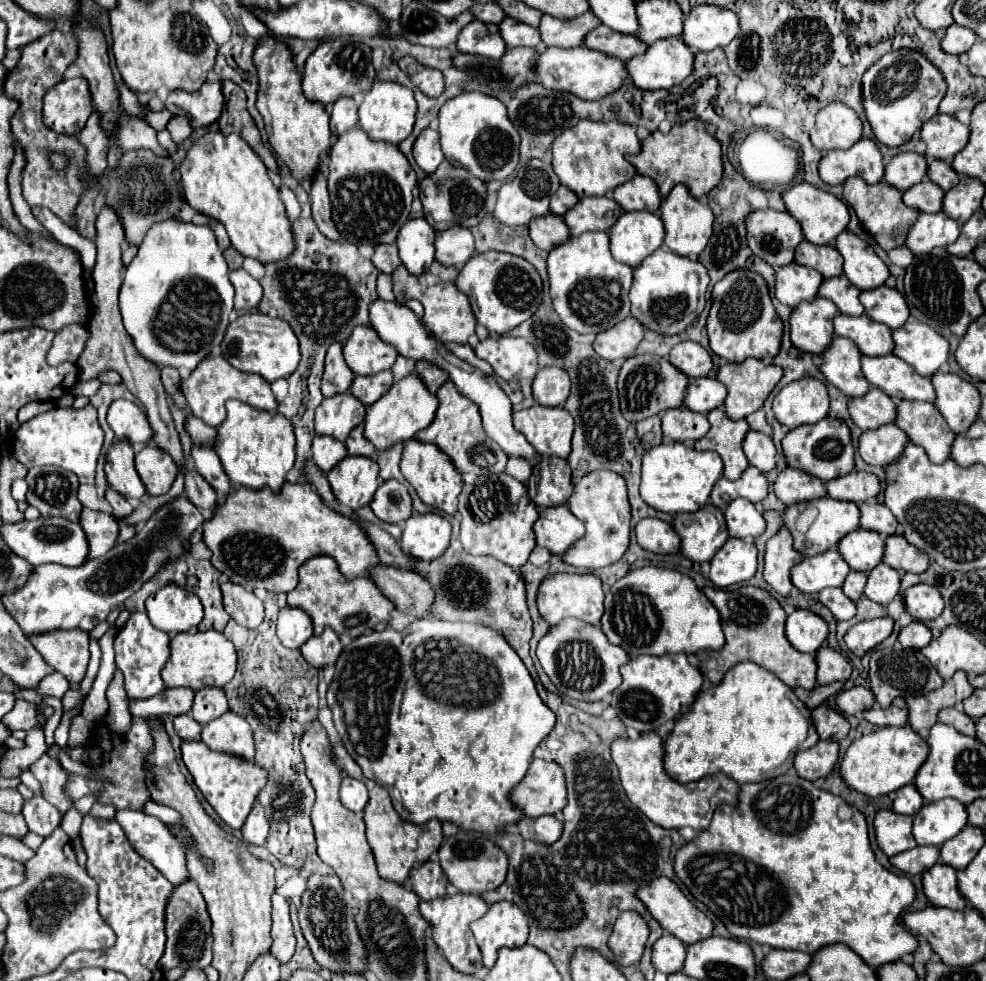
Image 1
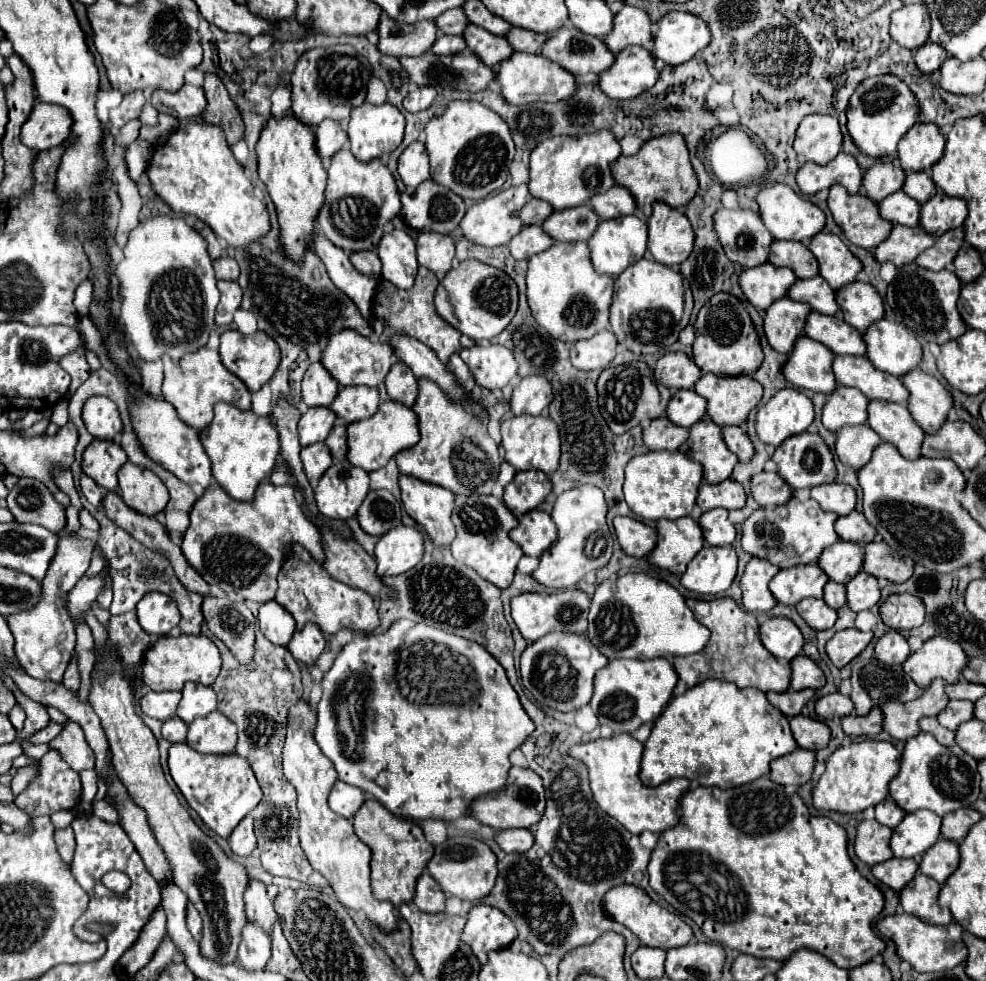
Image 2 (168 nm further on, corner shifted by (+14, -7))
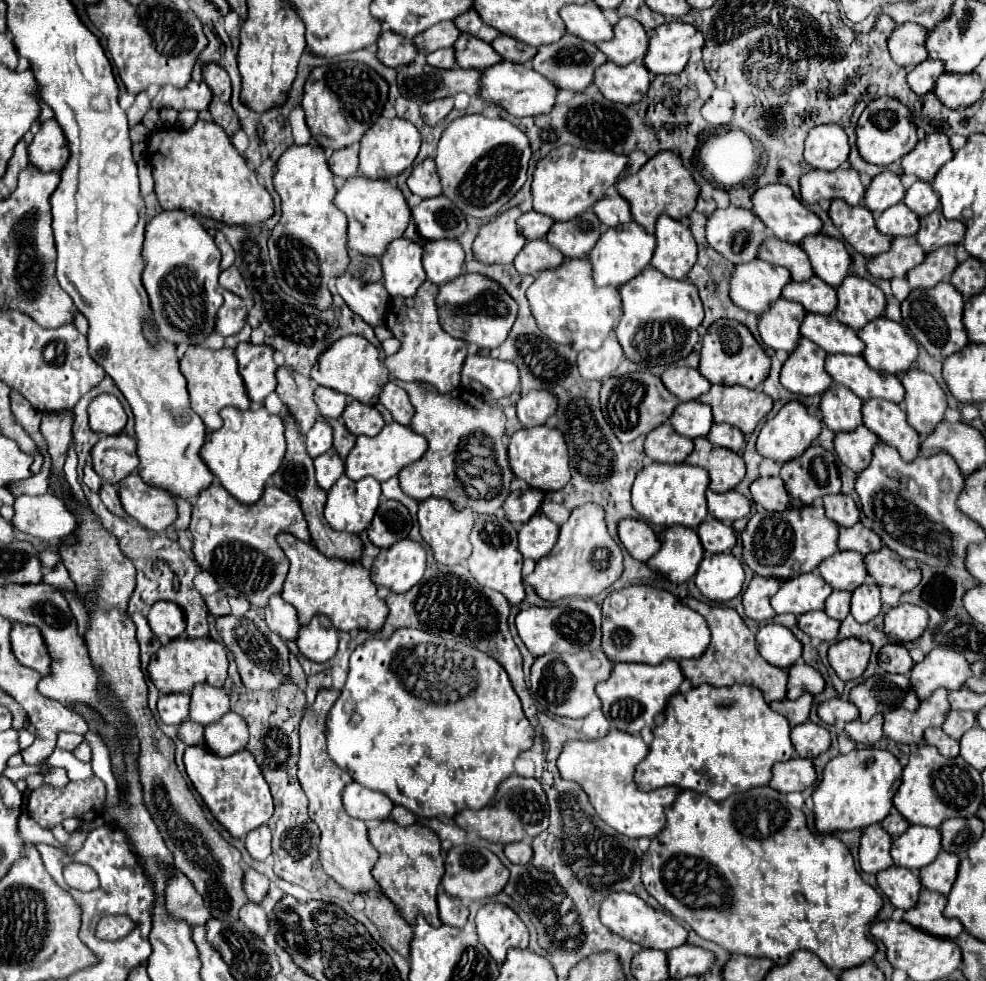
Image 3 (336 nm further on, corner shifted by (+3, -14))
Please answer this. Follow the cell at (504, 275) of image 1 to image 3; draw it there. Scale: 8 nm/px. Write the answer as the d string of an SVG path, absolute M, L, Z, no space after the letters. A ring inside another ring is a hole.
M461 274L459 278L441 284L437 308L439 324L447 334L477 344L481 350L493 350L505 342L519 310L517 302L497 284L497 280L489 280L481 274Z

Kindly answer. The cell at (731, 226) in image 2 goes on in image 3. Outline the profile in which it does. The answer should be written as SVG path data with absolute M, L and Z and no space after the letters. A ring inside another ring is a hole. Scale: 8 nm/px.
M717 208L707 220L707 242L733 264L755 260L765 238L767 228L751 210Z

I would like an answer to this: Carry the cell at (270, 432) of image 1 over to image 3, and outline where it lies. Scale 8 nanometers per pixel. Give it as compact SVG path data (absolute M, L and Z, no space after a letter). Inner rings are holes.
M223 408L221 418L225 424L221 430L207 432L201 458L205 464L209 464L211 472L231 496L235 496L241 504L255 504L285 456L283 420L269 414L265 408L245 412L237 408Z

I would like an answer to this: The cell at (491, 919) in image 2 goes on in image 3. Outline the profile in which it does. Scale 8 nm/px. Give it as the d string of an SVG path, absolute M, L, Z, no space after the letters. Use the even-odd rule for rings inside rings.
M485 904L477 916L479 942L489 950L493 960L501 964L509 948L527 948L529 930L523 920L505 904Z

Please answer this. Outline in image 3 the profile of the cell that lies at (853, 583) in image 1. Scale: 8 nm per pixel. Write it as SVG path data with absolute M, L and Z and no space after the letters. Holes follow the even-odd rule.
M835 590L835 592L831 592L831 596L825 604L825 612L835 620L845 620L849 614L849 600L851 600L851 592Z

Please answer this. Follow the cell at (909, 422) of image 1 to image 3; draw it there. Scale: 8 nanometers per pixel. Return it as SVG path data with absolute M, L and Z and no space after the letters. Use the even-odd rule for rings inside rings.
M867 400L863 404L863 424L879 436L881 442L899 450L903 460L919 456L921 438L905 420L905 410L899 404L885 400Z

